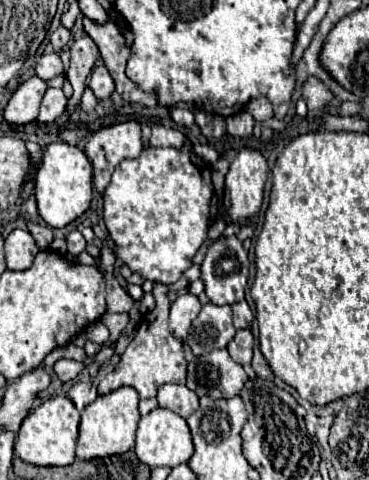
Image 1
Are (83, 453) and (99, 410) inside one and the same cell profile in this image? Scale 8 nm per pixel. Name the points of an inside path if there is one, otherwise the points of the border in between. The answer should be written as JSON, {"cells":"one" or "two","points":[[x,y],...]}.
{"cells":"one","points":[[90,450]]}

